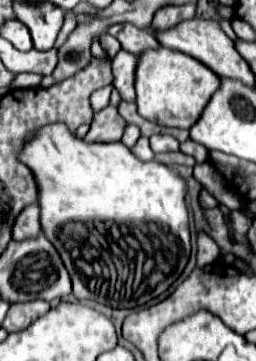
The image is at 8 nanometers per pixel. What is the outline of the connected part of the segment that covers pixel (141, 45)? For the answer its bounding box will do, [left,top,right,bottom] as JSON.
[106,23,160,55]

